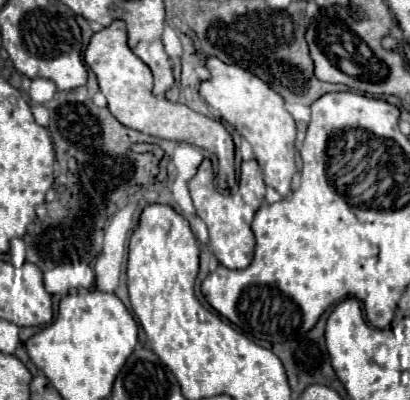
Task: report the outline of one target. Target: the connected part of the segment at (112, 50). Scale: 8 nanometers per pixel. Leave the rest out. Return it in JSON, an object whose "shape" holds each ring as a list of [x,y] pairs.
{"shape":[[[115,20],[111,26],[103,28],[101,32],[95,32],[91,36],[91,42],[85,50],[85,62],[95,72],[101,92],[107,98],[107,106],[111,114],[127,128],[139,130],[143,134],[151,134],[165,140],[177,140],[187,142],[199,148],[209,150],[219,158],[219,180],[225,184],[225,188],[235,186],[235,144],[227,128],[213,118],[207,118],[203,114],[197,114],[185,104],[169,102],[165,98],[153,96],[153,74],[149,66],[139,60],[133,50],[127,46],[127,30],[123,20]]]}

